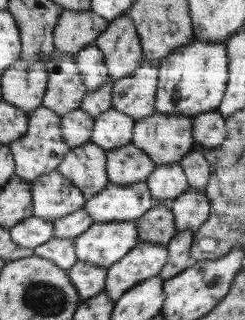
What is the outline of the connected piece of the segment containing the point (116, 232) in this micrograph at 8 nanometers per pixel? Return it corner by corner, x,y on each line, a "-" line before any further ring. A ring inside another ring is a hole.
135,221
93,222
87,231
74,238
74,251
78,261
108,269
137,243
138,232

